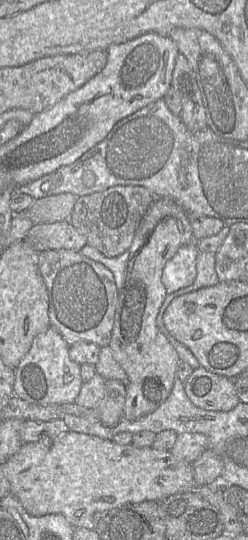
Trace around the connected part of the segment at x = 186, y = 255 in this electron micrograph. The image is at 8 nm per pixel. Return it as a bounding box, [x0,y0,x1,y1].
[162,240,198,294]

